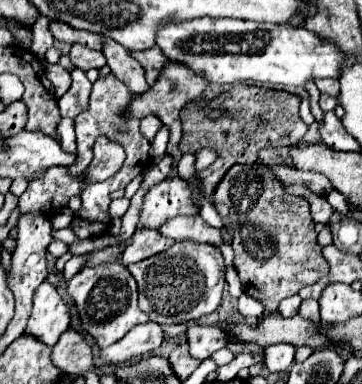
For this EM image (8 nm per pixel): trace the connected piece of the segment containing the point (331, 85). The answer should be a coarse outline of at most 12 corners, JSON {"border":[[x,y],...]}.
{"border":[[335,78],[315,80],[319,92],[339,96]]}

